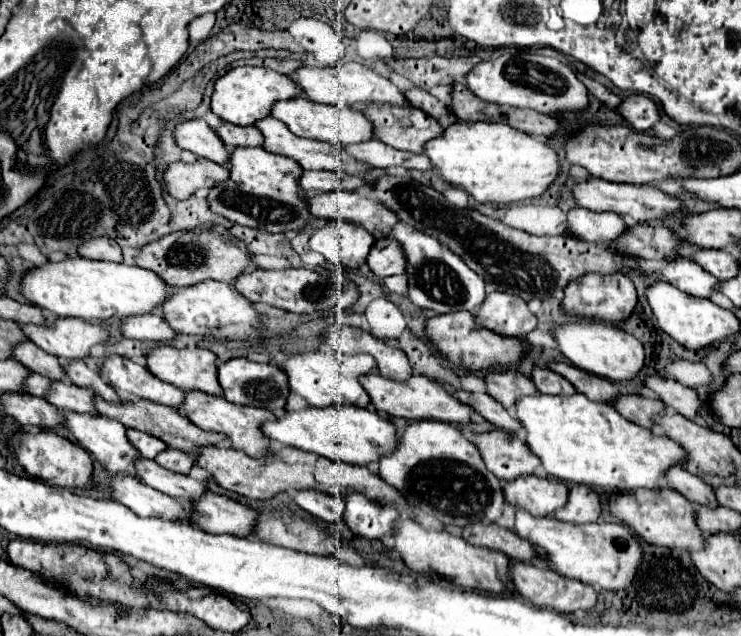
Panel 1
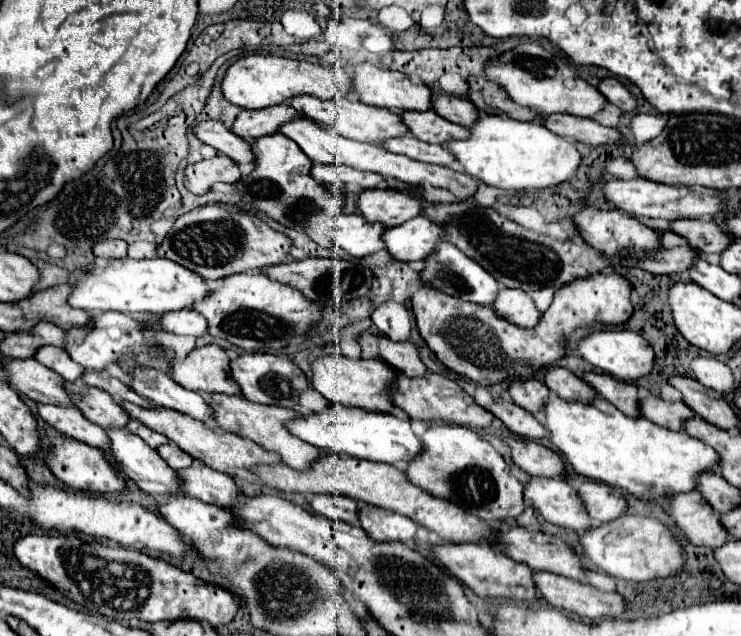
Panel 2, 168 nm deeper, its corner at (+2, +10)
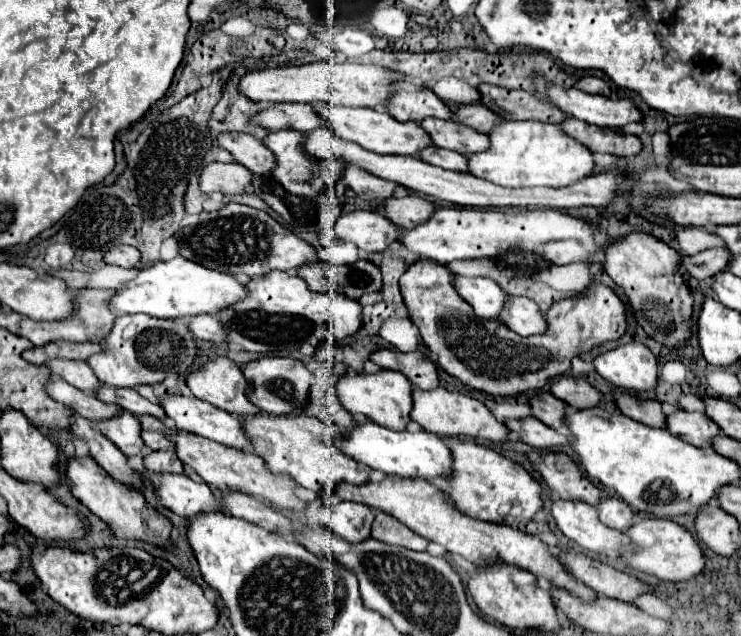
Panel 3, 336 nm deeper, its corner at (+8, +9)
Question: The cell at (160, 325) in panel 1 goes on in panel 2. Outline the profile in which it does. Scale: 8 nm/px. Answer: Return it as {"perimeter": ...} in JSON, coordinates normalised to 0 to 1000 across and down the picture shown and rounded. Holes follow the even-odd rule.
{"perimeter":[[[236,487],[225,491],[215,500],[215,513],[223,522],[233,525],[258,525],[258,528],[274,528],[279,522],[279,503],[263,491],[263,487]]]}

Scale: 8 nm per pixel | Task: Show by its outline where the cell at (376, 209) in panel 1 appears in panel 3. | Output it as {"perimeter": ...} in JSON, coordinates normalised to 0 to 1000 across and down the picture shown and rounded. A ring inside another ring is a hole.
{"perimeter":[[[544,307],[544,310],[528,310],[520,316],[520,341],[525,341],[538,357],[560,357],[563,351],[571,351],[574,344],[584,341],[584,332],[590,329],[587,319],[563,310],[563,307]]]}

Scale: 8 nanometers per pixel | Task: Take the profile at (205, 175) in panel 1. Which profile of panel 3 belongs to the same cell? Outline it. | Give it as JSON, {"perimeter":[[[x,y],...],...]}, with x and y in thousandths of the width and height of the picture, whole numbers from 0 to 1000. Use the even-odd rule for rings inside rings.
{"perimeter":[[[285,256],[274,266],[269,288],[271,288],[271,297],[277,303],[296,300],[301,307],[325,307],[339,291],[339,281],[341,281],[341,272],[333,263],[323,259],[323,256]]]}

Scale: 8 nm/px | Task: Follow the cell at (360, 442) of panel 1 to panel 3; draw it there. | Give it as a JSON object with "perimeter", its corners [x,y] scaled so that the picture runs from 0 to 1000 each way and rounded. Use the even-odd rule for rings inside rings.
{"perimeter":[[[482,665],[474,681],[468,681],[468,690],[460,697],[460,706],[482,722],[487,731],[495,731],[501,737],[517,741],[522,747],[536,747],[544,753],[592,753],[606,747],[611,737],[611,719],[609,706],[598,697],[592,684],[576,681],[576,678],[528,678],[522,671],[514,671],[509,665]]]}

